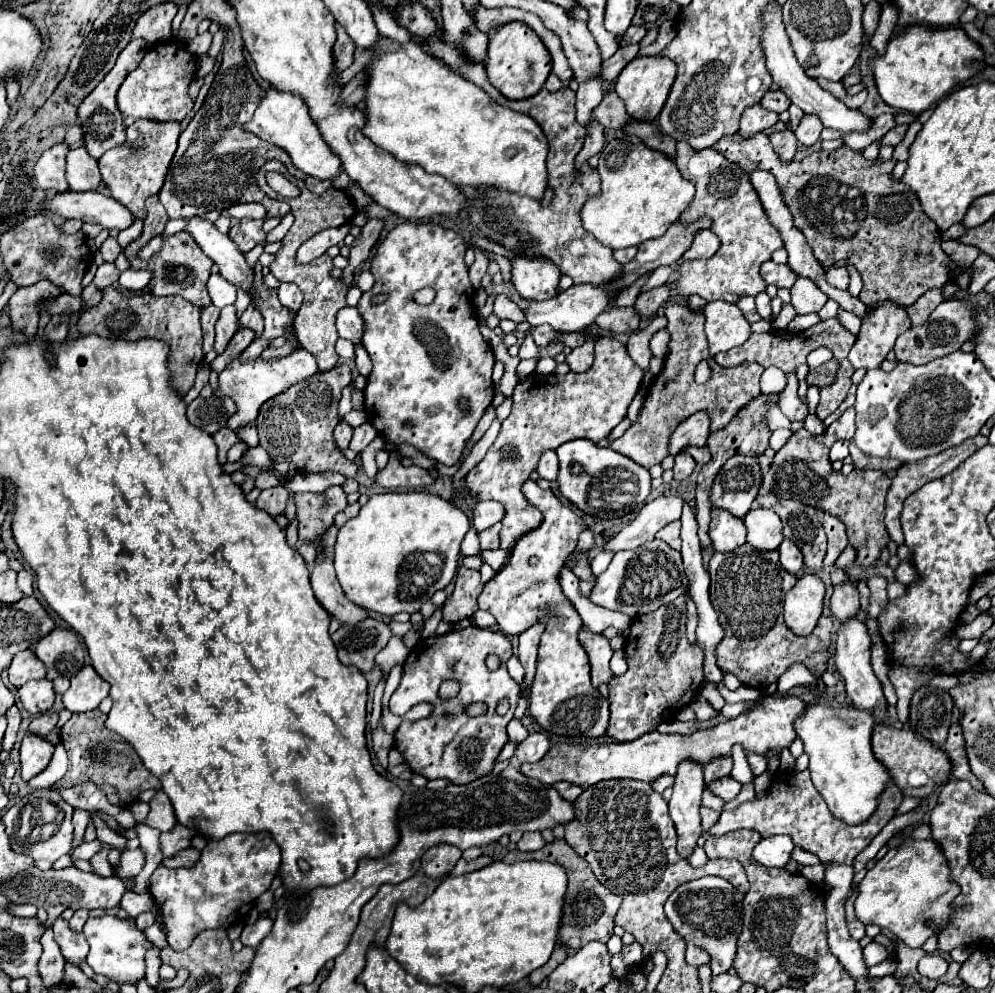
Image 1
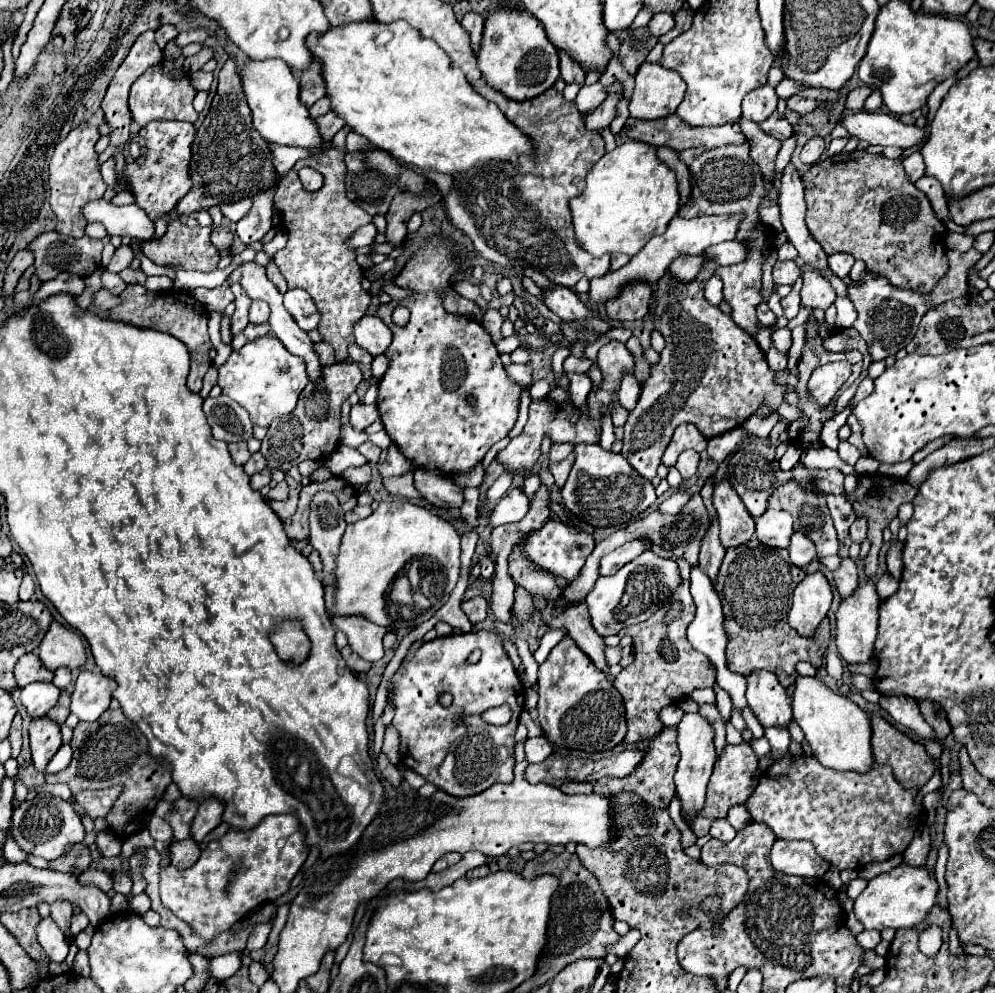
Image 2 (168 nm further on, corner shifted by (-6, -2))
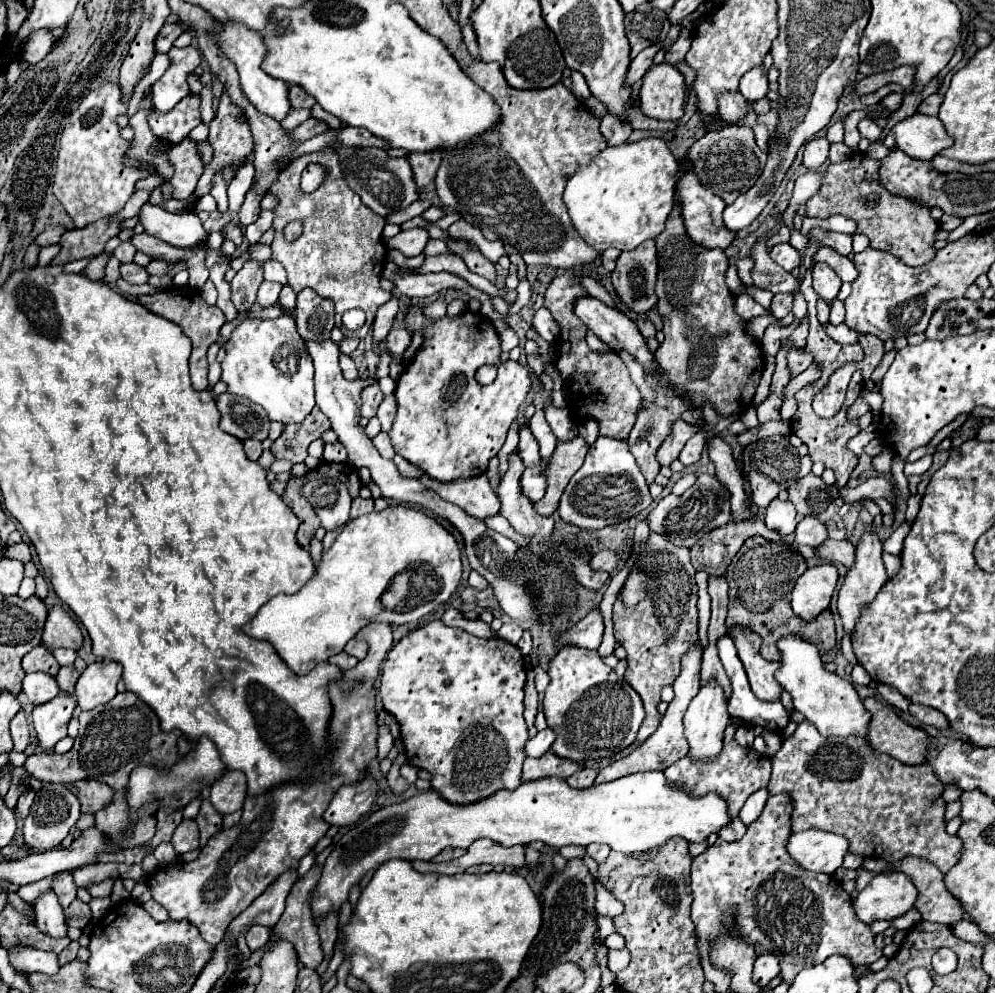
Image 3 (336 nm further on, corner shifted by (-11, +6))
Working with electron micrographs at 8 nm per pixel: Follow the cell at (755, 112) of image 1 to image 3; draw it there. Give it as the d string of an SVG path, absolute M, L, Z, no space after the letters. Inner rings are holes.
M763 66L753 68L753 72L747 72L741 78L739 86L741 94L747 98L747 102L757 102L769 94L769 82L767 82L767 70Z

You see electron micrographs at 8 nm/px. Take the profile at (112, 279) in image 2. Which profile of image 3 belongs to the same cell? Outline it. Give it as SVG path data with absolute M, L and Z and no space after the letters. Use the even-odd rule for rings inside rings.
M133 262L131 264L121 264L119 270L121 270L121 278L131 282L131 284L145 284L147 278L149 278L149 274L141 266L137 266Z

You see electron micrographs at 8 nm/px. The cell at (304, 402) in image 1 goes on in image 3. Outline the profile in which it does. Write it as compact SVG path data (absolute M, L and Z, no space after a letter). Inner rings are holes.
M313 408L313 412L301 424L285 426L281 436L273 442L271 452L277 460L283 458L293 464L303 462L307 458L307 446L313 440L319 440L323 436L323 432L327 432L329 428L331 426L329 426L327 416L319 408Z

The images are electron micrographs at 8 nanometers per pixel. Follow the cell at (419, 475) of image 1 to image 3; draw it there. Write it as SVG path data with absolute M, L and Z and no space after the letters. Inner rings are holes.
M423 474L421 482L433 492L437 492L443 500L453 502L455 506L463 508L467 514L479 520L497 514L501 508L501 502L491 490L485 474L465 478L465 480L451 480L451 482L437 482L427 474Z

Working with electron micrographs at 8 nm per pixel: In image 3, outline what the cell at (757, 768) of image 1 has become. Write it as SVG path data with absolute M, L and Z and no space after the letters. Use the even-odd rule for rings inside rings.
M764 729L762 737L764 738L767 745L765 756L771 758L777 753L777 750L779 750L779 748L781 747L782 739L778 732L773 732L767 729Z

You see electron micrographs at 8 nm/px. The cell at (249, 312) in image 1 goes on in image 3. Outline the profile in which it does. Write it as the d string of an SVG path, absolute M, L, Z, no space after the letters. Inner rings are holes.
M263 282L259 292L257 292L257 304L261 304L263 308L265 306L273 306L277 304L279 300L279 292L281 292L281 284L275 284L275 282Z

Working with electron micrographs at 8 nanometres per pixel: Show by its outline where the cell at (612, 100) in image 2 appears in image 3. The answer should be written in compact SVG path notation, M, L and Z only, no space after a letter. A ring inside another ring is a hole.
M649 46L645 48L629 66L627 76L625 76L625 84L635 84L637 80L641 80L641 76L653 66L653 56L659 50L659 46Z

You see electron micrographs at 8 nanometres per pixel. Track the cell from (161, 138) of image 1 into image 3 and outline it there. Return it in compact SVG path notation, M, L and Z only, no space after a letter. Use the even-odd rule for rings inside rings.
M187 136L177 144L169 144L165 150L169 164L175 168L175 174L167 180L173 186L171 196L177 200L187 200L191 198L195 184L203 172L199 144Z

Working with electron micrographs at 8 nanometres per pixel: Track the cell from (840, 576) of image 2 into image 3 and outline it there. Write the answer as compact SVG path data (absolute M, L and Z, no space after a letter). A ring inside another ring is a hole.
M825 540L825 544L821 544L817 552L819 558L829 558L829 562L843 564L847 570L855 562L855 546L849 540Z

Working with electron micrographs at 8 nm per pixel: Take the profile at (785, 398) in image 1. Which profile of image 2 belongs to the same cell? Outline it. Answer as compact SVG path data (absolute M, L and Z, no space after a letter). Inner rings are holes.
M666 270L666 274L656 284L654 296L656 296L656 306L652 314L652 324L654 330L658 330L664 336L666 346L660 352L658 364L652 366L650 376L642 382L636 408L630 410L630 416L626 420L624 448L622 448L622 456L646 480L652 480L656 476L660 458L668 442L672 440L674 430L680 424L692 422L706 438L714 438L718 434L738 428L746 418L756 414L756 408L762 402L766 402L772 410L778 410L786 394L786 386L778 386L774 382L776 372L768 368L764 352L760 350L756 340L740 326L736 326L728 314L724 314L718 306L712 306L704 298L704 282L700 280L682 282L672 278L670 272Z

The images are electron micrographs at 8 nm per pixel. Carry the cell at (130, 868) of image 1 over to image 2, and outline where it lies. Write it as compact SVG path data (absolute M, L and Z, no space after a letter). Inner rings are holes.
M116 872L112 878L114 878L114 892L120 892L120 894L128 896L130 890L132 890L132 878L124 872Z

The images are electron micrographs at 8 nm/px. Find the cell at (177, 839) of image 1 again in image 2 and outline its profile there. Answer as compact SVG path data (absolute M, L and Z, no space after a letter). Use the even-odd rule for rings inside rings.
M216 798L202 800L198 814L192 822L192 838L196 842L202 842L202 838L222 822L222 814L224 814L224 802L222 800L216 800Z

